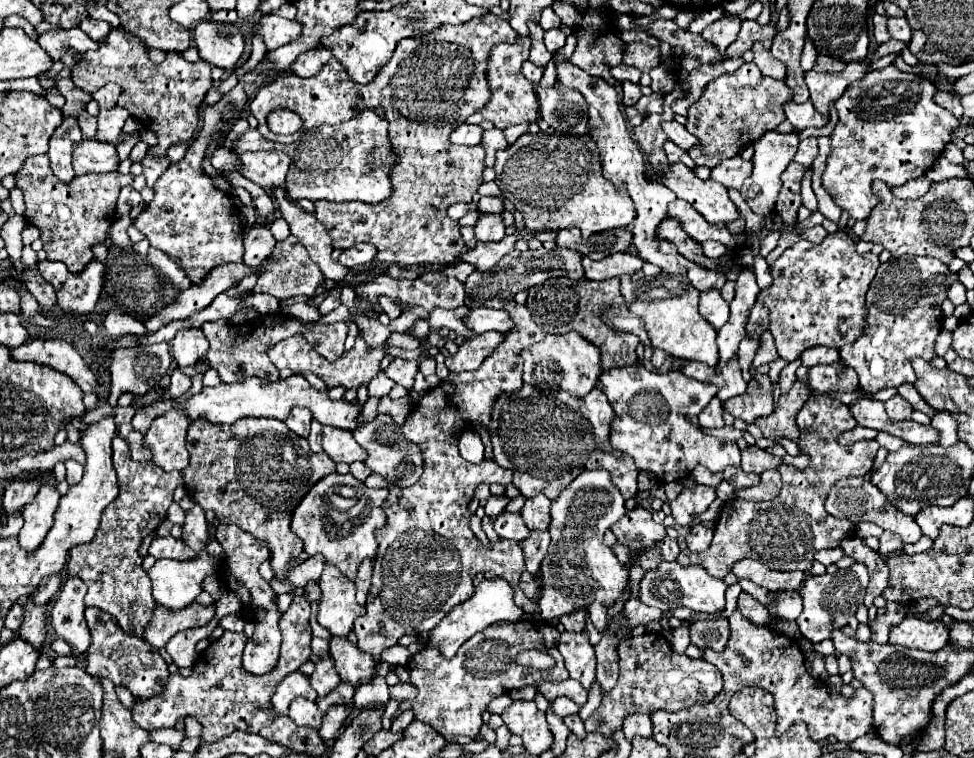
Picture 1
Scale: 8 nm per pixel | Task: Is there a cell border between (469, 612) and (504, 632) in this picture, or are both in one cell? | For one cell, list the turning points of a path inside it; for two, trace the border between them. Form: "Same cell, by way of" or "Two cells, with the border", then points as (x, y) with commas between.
Two cells, with the border (427, 647), (439, 649), (442, 656), (450, 659), (455, 656), (455, 653), (475, 633), (488, 630), (490, 626), (502, 622), (521, 622), (526, 617)

